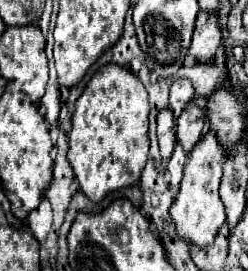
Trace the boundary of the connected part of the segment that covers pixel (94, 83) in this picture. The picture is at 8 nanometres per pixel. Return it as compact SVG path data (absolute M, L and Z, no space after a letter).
M108 63L100 67L88 85L84 87L82 95L76 101L76 111L72 115L72 129L68 133L68 161L72 171L80 183L80 189L88 195L90 201L100 203L106 193L128 187L140 181L142 167L148 157L148 95L142 81L130 73L126 67L116 63Z

